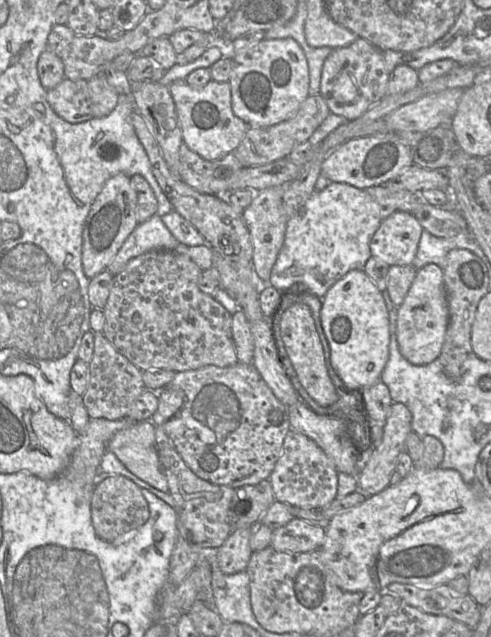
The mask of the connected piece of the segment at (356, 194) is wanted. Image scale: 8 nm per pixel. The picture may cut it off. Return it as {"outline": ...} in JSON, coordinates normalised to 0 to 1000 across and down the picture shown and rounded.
{"outline":[[[682,286],[654,301],[635,303],[605,336],[585,349],[578,381],[554,421],[546,446],[587,468],[601,460],[621,458],[656,469],[670,452],[711,425],[739,424],[749,407],[758,403],[754,380],[778,345],[772,323],[745,297]]]}

